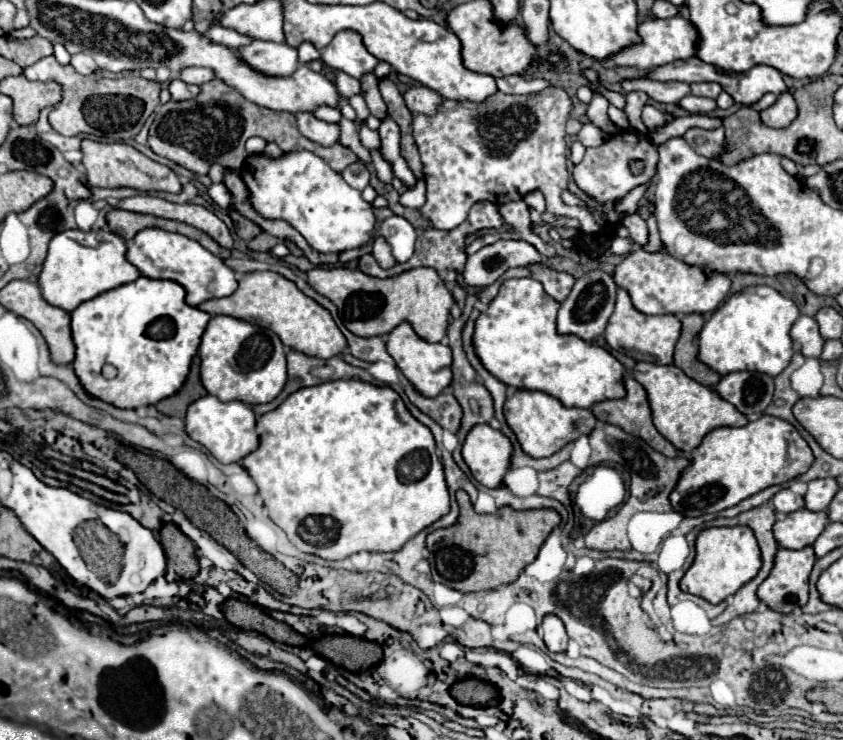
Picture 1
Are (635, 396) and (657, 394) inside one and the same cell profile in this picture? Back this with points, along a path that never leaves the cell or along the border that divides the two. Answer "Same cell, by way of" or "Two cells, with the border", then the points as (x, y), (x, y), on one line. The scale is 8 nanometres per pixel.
Two cells, with the border (632, 374), (646, 391), (652, 413), (652, 422), (656, 430), (682, 452), (684, 456)

